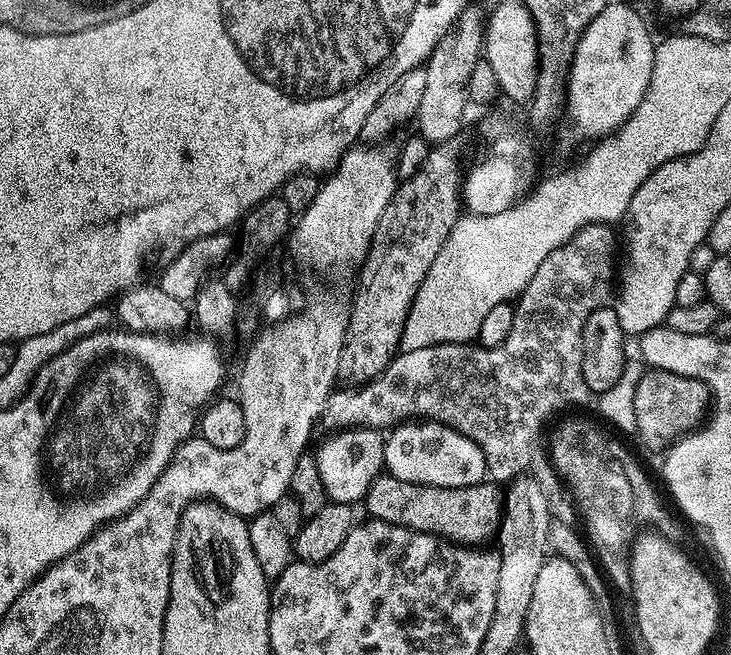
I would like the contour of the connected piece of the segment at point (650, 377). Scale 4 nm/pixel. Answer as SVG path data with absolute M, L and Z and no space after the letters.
M661 368L645 371L638 382L638 390L634 390L634 411L638 418L635 435L648 448L667 449L673 440L689 431L693 426L699 425L710 412L710 390L698 378L686 376L683 372L667 372Z

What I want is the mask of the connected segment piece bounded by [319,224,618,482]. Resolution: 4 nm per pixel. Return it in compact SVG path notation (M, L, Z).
M587 224L570 242L546 256L534 278L530 278L526 290L515 301L513 326L501 345L484 348L477 342L469 342L401 351L367 384L345 387L345 392L331 392L319 423L325 424L328 430L357 426L388 430L413 417L431 418L466 434L466 438L480 447L486 458L486 473L493 481L511 482L517 476L525 475L529 471L528 463L532 460L536 439L544 427L547 429L557 419L556 412L575 409L572 408L575 404L590 400L582 378L582 334L586 318L590 318L594 310L605 307L614 292L614 256L618 254L618 238L613 231L611 225Z

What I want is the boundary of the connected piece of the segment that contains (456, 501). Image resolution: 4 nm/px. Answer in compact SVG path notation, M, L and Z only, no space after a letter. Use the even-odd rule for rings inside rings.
M381 474L374 478L370 490L364 496L362 508L373 520L381 520L394 526L409 528L415 532L431 532L454 544L480 546L497 535L502 515L502 492L492 482L466 486L465 488L439 488L422 486L414 482L402 482L398 478Z

